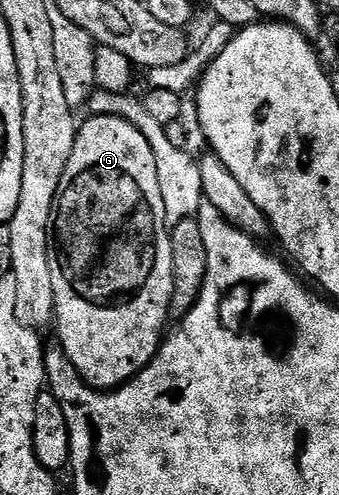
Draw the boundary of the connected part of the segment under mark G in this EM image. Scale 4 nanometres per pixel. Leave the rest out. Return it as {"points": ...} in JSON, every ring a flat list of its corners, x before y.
{"points":[[91,116,82,121,75,133,73,154,69,158,69,166,65,166,63,186,59,189,59,198,53,213,53,239,49,254,49,270,53,274,53,298,55,299,54,327,59,327,58,343,63,353,73,362,77,374,90,388,114,390,127,384,145,366,149,366,152,358,159,353,159,346,165,339,171,315,171,299,173,298,173,246,171,245,171,228,165,214,165,202,161,202,161,186,157,182,157,162,145,134,137,130,129,122,116,116]]}

